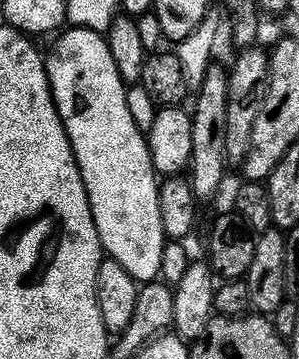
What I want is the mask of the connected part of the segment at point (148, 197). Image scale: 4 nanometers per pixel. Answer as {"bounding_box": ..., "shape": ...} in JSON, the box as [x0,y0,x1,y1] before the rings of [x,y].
{"bounding_box":[45,26,167,280],"shape":[[[70,26],[62,30],[57,37],[49,55],[47,51],[45,72],[49,78],[49,90],[53,92],[53,103],[57,106],[77,168],[83,177],[83,185],[87,189],[95,229],[101,238],[102,252],[108,258],[119,261],[119,265],[123,265],[123,269],[127,269],[127,273],[131,273],[133,279],[156,280],[167,242],[164,229],[161,228],[157,200],[159,179],[153,170],[146,136],[135,125],[135,121],[131,121],[131,113],[127,110],[127,84],[121,79],[119,69],[112,60],[106,36],[102,32]]]}

